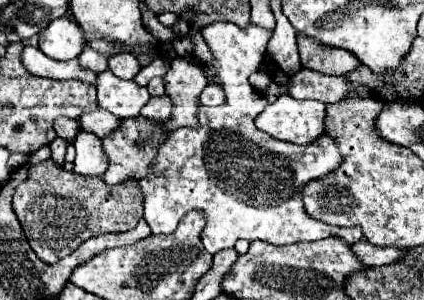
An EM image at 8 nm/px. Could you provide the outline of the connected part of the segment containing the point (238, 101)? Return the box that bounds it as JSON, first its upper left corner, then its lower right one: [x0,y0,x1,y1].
[140,21,362,255]

